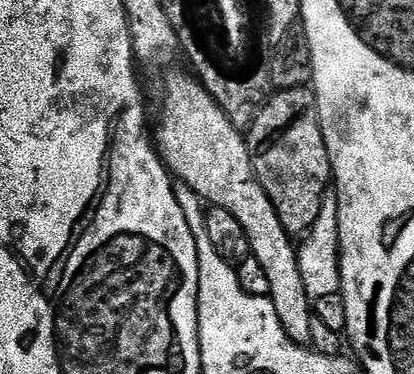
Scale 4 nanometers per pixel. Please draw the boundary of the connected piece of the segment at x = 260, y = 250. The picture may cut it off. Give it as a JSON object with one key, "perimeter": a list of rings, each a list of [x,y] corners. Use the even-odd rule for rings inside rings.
{"perimeter":[[[193,74],[174,75],[166,83],[166,96],[162,99],[162,120],[156,131],[156,147],[160,152],[167,171],[175,180],[188,184],[198,195],[198,198],[207,204],[228,209],[240,225],[244,225],[244,233],[248,233],[250,253],[264,265],[264,273],[270,282],[268,298],[276,305],[276,313],[295,343],[302,345],[310,337],[310,320],[312,318],[312,299],[304,285],[302,267],[298,263],[298,247],[295,240],[281,224],[277,210],[273,207],[268,193],[261,187],[260,181],[254,175],[247,140],[243,132],[235,127],[234,122],[225,115],[206,88],[198,82]]]}

